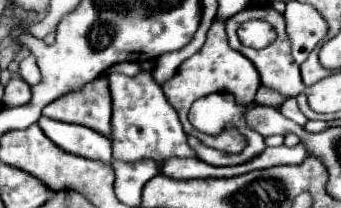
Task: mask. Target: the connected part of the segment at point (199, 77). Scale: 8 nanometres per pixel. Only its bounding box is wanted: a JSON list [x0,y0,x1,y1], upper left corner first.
[162,20,260,152]

